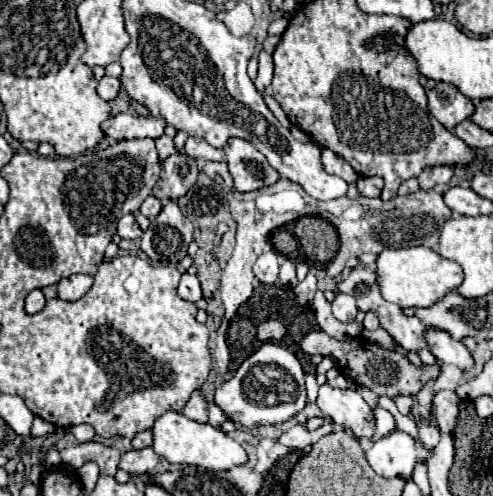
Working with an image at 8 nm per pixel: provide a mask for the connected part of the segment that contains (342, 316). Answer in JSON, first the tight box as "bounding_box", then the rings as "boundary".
{"bounding_box":[331,293,357,321],"boundary":[[[339,293],[331,305],[333,305],[333,315],[339,321],[353,321],[357,315],[357,305],[355,305],[355,299],[351,295]]]}

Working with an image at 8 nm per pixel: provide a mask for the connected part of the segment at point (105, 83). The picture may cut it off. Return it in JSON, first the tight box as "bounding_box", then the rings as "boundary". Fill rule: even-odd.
{"bounding_box":[97,75,121,101],"boundary":[[[105,75],[105,77],[99,81],[99,85],[97,85],[97,93],[99,93],[99,97],[105,99],[105,101],[115,99],[117,93],[119,93],[119,89],[121,89],[119,79],[115,79],[115,77],[107,77],[107,75]]]}

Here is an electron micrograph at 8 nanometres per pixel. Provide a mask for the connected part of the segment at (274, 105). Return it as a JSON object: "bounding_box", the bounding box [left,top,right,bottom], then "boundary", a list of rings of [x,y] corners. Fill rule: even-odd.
{"bounding_box":[263,93,293,129],"boundary":[[[263,93],[263,97],[265,97],[265,103],[267,103],[267,107],[271,109],[271,113],[273,113],[273,115],[275,115],[277,119],[279,119],[279,123],[281,123],[283,127],[287,127],[287,129],[291,129],[293,125],[291,125],[291,121],[287,119],[287,115],[285,115],[285,111],[281,109],[281,105],[279,105],[279,103],[277,103],[277,101],[275,101],[275,99],[273,99],[271,95],[269,95],[269,93]]]}

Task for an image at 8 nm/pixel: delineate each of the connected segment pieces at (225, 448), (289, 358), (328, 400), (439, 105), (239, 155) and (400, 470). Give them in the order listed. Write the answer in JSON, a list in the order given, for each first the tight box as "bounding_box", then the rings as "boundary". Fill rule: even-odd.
[{"bounding_box":[153,411,247,471],"boundary":[[[167,411],[155,423],[153,431],[153,449],[159,457],[167,459],[169,463],[183,463],[183,465],[197,465],[207,471],[229,471],[235,465],[247,463],[245,449],[233,441],[229,435],[217,431],[209,423],[195,423],[181,413]]]},{"bounding_box":[215,341,307,429],"boundary":[[[269,341],[249,355],[229,381],[215,389],[215,403],[231,421],[237,421],[247,429],[259,425],[281,425],[295,417],[307,403],[301,363],[285,347]]]},{"bounding_box":[317,383,375,439],"boundary":[[[327,383],[318,390],[317,405],[339,427],[349,429],[359,439],[371,439],[375,433],[375,417],[371,407],[355,389],[333,389]]]},{"bounding_box":[427,83,475,129],"boundary":[[[439,83],[433,91],[427,91],[429,113],[445,127],[453,129],[463,119],[469,119],[475,111],[473,103],[451,83]]]},{"bounding_box":[225,139,279,193],"boundary":[[[229,139],[225,157],[235,191],[239,193],[257,191],[261,187],[273,185],[279,179],[279,173],[267,163],[265,155],[245,139]]]},{"bounding_box":[365,431,433,479],"boundary":[[[395,431],[379,441],[375,441],[365,457],[371,469],[381,477],[403,477],[409,479],[417,459],[427,461],[433,453],[423,449],[423,445],[415,443],[407,433]]]}]

